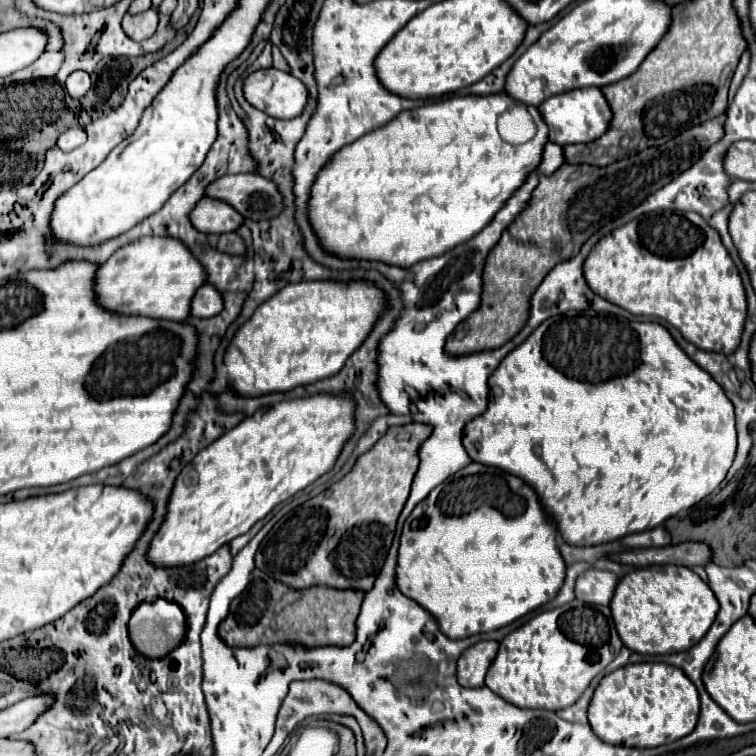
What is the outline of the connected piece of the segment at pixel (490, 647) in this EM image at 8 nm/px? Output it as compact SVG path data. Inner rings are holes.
M483 640L475 646L467 648L459 662L457 662L457 680L465 688L479 688L483 686L483 678L497 654L499 642L495 640Z

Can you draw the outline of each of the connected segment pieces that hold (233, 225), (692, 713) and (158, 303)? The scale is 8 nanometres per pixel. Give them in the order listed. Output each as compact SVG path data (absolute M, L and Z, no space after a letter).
M201 198L189 212L189 222L203 234L223 234L235 232L243 224L243 216L235 214L225 202Z
M661 662L627 664L603 676L589 704L589 724L593 732L607 744L611 740L623 740L617 746L655 748L661 744L671 744L691 734L697 718L697 688L689 682L683 670Z
M141 238L119 248L95 272L95 302L109 312L147 316L155 320L183 322L189 316L189 304L199 286L203 286L203 266L191 258L191 252L175 238Z

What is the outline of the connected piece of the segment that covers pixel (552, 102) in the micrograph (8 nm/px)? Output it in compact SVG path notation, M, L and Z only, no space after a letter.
M577 88L565 94L557 94L553 98L547 98L547 102L543 102L537 110L549 128L549 142L555 142L559 146L593 142L607 132L607 126L611 122L611 110L599 88Z

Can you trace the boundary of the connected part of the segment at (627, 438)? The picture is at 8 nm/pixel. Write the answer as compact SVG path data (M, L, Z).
M583 310L545 320L535 332L531 332L525 342L521 342L501 360L497 370L489 376L489 406L483 416L477 416L465 424L463 446L473 462L507 470L509 474L515 474L523 478L523 482L533 486L545 512L555 522L555 528L563 542L571 546L599 546L621 540L627 534L651 530L663 520L691 508L707 494L711 494L723 482L735 458L737 434L731 400L725 398L723 388L703 368L687 358L687 354L677 346L667 328L657 322L631 322L627 318Z

